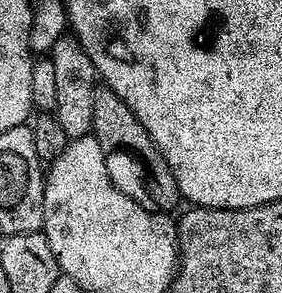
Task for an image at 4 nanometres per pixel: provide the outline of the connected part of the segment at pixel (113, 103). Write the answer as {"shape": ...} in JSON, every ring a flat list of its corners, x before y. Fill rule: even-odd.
{"shape":[[99,88,94,95,92,123,94,124,92,135,100,143,102,150,106,154,122,150,134,156,143,165,146,185,150,193,154,193,154,201,158,201,158,205,169,205,172,211,177,210,183,196,176,187,176,175,172,175,172,167,168,167,168,159,164,159,156,143,152,143,152,135,148,133,144,123,140,123,140,119,132,115,132,107,128,107,128,103,124,103,124,99,120,99,120,95,116,95,112,90]]}

